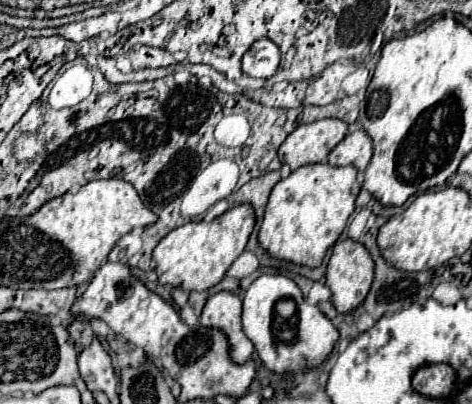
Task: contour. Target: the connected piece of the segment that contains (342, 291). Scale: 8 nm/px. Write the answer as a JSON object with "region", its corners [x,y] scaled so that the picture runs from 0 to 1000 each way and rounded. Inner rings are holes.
{"region":[[[748,594],[714,599],[693,653],[693,673],[689,673],[689,703],[701,718],[701,748],[710,767],[722,777],[744,777],[748,767],[756,767],[778,738],[786,698],[790,698],[790,644],[778,614]]]}

